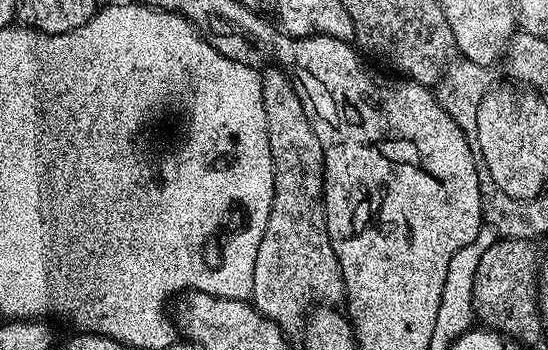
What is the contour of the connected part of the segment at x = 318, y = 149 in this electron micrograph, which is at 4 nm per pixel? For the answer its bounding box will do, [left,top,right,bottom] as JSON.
[250,65,344,333]

